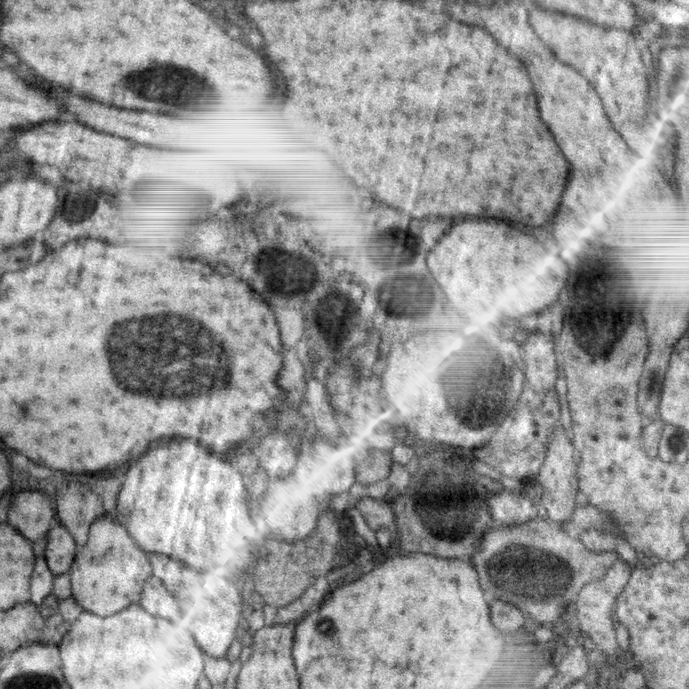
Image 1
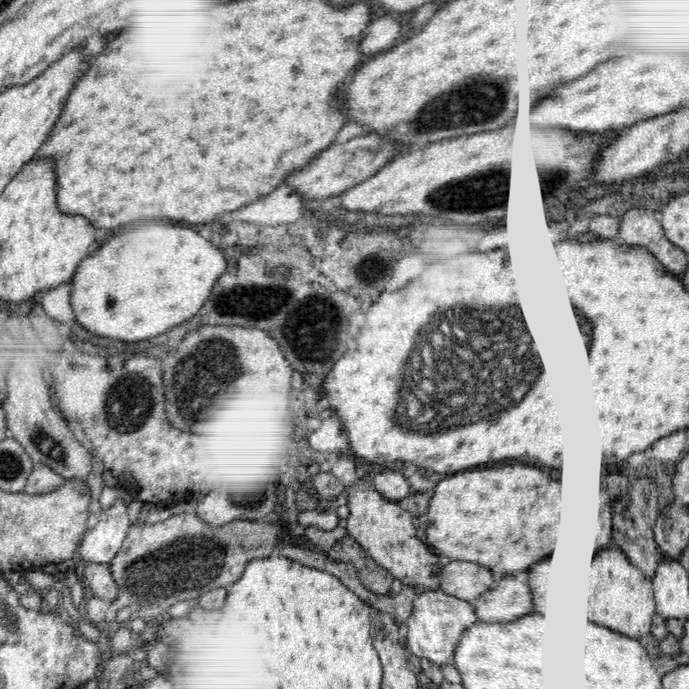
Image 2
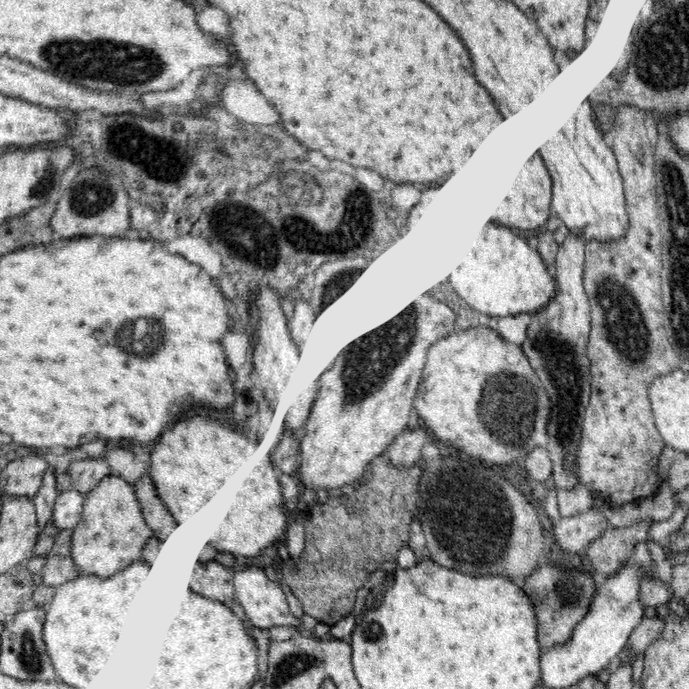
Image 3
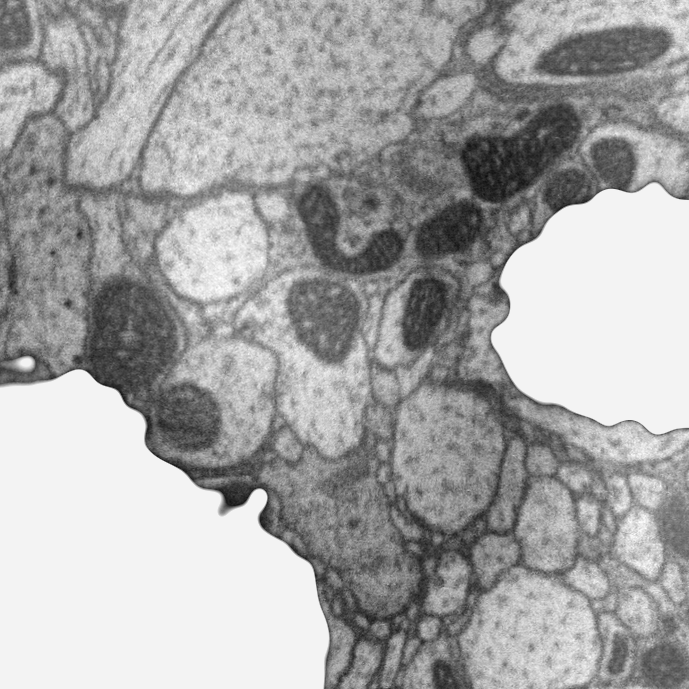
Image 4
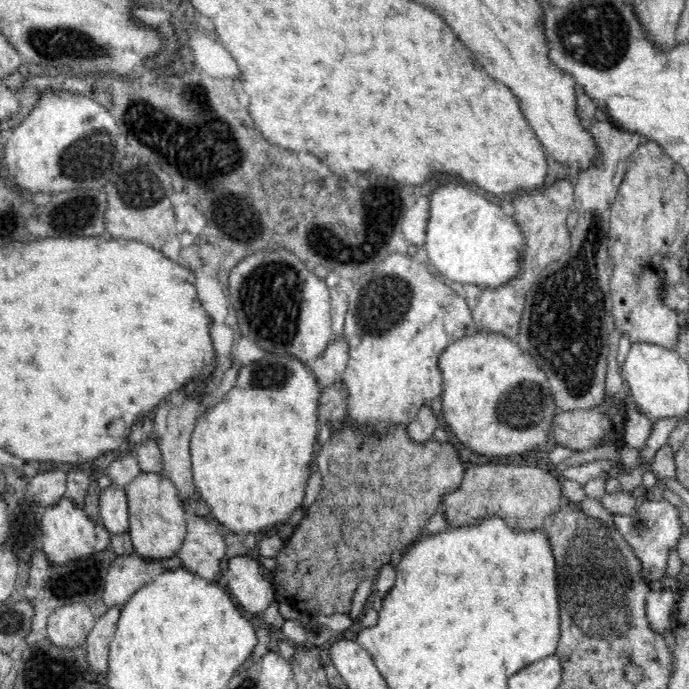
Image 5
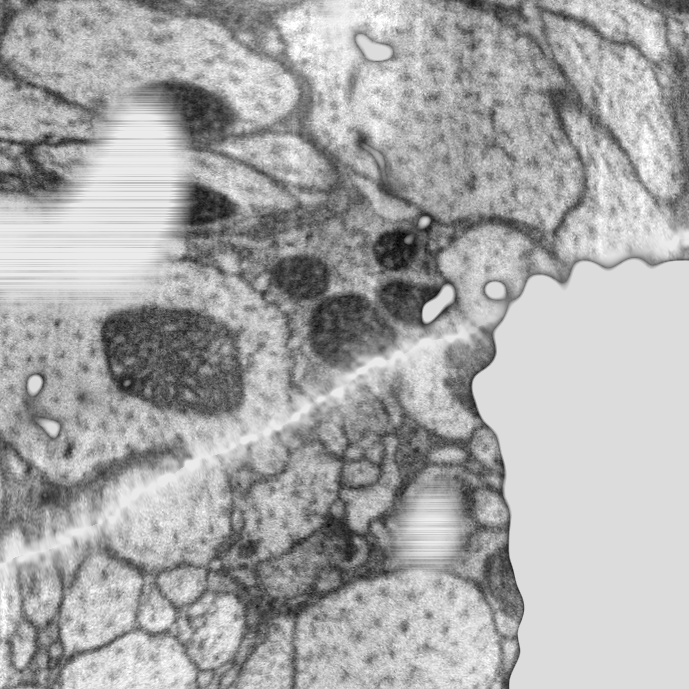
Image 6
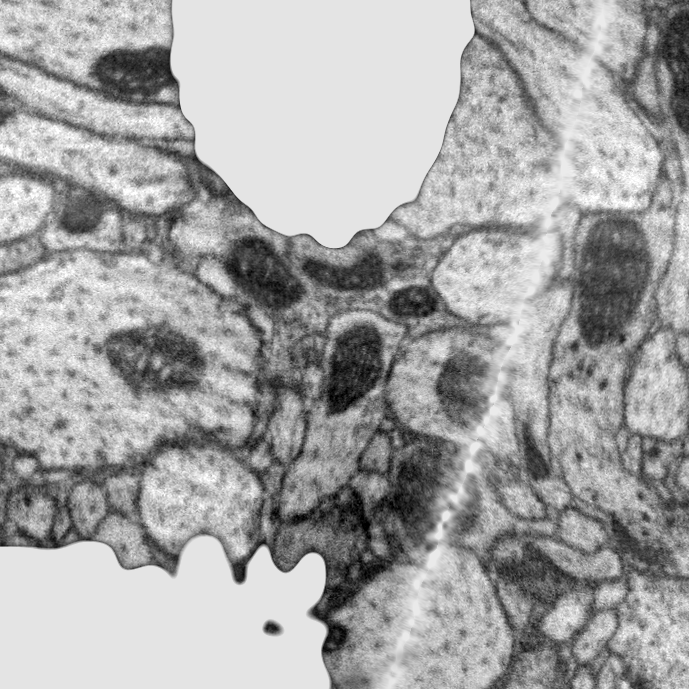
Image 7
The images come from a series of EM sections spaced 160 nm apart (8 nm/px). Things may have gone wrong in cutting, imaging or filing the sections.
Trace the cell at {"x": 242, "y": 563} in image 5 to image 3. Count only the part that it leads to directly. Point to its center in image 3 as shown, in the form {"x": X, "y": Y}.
{"x": 261, "y": 597}

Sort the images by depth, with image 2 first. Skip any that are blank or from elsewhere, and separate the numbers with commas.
2, 6, 1, 7, 3, 4, 5

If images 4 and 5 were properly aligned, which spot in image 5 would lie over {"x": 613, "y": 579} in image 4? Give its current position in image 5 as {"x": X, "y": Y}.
{"x": 83, "y": 585}

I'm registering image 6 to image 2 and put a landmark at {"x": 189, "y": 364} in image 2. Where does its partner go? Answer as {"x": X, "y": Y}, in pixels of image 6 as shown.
{"x": 489, "y": 351}

